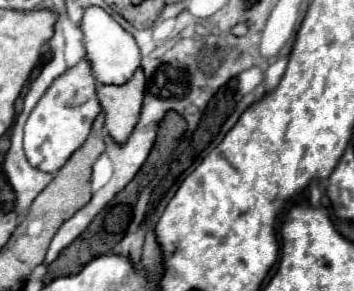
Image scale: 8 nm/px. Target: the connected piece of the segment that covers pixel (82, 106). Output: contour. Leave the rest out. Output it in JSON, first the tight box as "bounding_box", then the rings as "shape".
{"bounding_box":[23,60,101,172],"shape":[[[81,60],[77,66],[59,76],[51,88],[37,102],[25,124],[23,148],[29,164],[41,172],[57,172],[71,154],[87,140],[95,116],[101,112],[99,100],[95,96],[97,80],[91,74],[87,60]]]}

